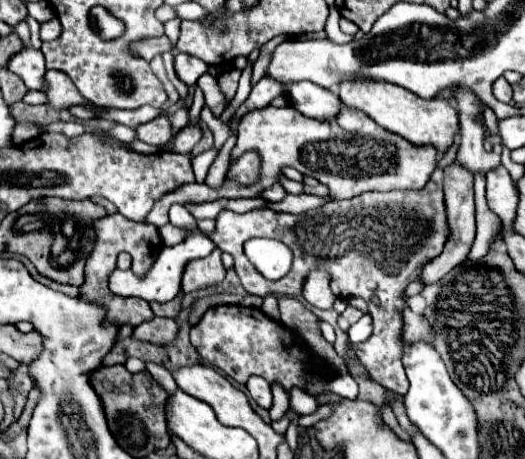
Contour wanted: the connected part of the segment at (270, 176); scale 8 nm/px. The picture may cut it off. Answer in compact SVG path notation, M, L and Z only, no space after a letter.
M342 102L338 119L332 119L332 123L320 123L316 119L302 117L300 111L296 111L294 107L254 109L240 119L232 157L248 149L260 151L264 159L264 175L260 177L260 183L254 183L252 187L240 187L238 183L226 179L220 189L204 187L204 183L192 183L188 187L182 187L182 191L164 195L164 199L160 199L160 203L156 203L156 207L148 213L148 223L164 227L168 223L168 209L174 203L188 205L216 201L222 197L258 197L274 183L278 183L284 167L292 167L302 175L310 175L328 185L330 197L334 199L352 199L364 191L392 191L402 187L420 189L430 179L438 161L438 153L434 147L412 147L408 141L376 125L362 111L352 109Z

